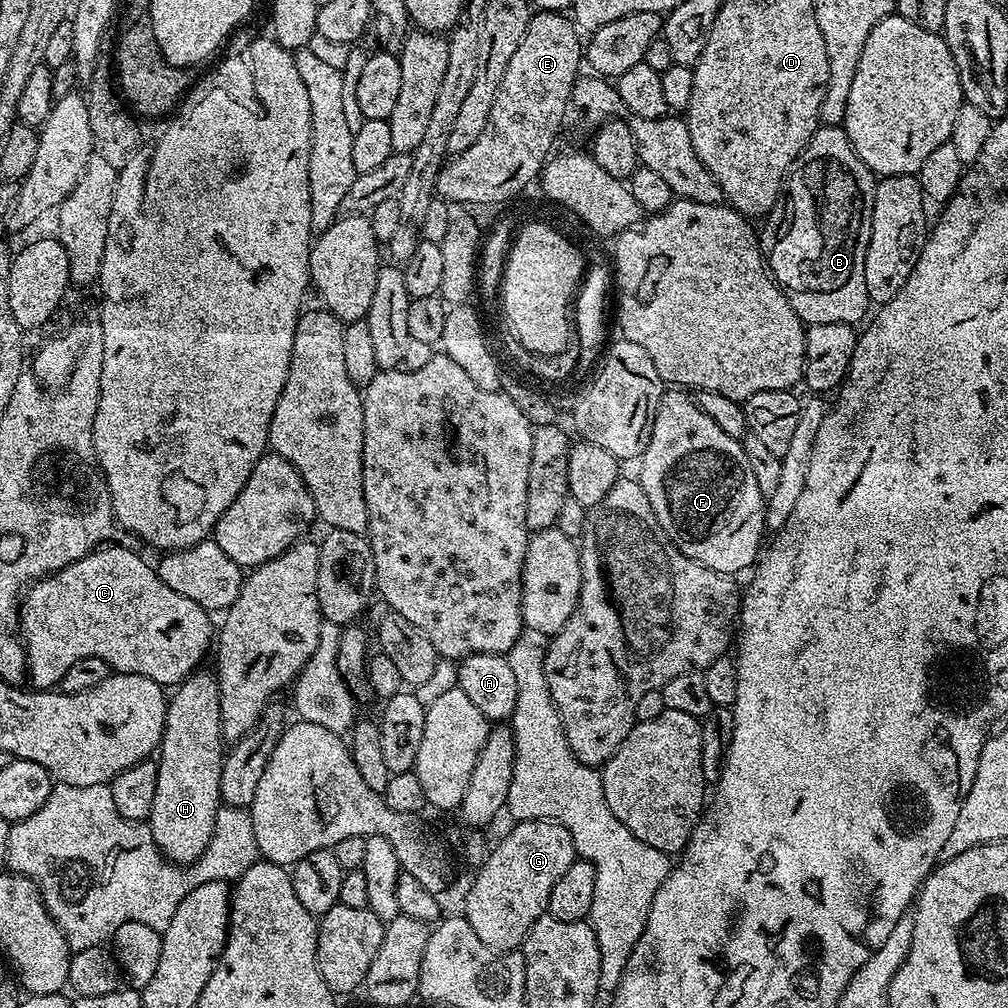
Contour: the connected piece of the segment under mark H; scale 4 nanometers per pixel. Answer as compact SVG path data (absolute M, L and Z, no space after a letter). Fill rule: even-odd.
M197 670L171 693L168 713L164 719L164 737L158 749L158 794L154 794L154 810L150 810L147 825L152 829L154 842L160 852L172 863L181 866L193 864L212 840L216 825L216 811L221 808L220 779L226 755L226 741L222 734L220 717L220 686L211 671Z

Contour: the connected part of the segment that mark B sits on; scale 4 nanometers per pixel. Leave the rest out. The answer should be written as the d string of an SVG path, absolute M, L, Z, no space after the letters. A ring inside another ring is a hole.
M824 124L817 128L798 158L792 161L786 177L788 205L784 208L776 241L773 242L772 249L767 249L766 263L772 279L780 285L784 297L790 302L790 306L794 306L798 318L805 325L842 322L856 326L869 315L870 301L866 294L864 263L872 233L877 183L877 177L853 150L843 127L834 124Z

